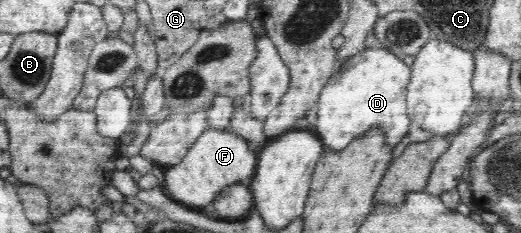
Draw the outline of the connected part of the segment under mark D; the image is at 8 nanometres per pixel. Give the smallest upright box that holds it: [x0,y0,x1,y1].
[313,48,412,150]

